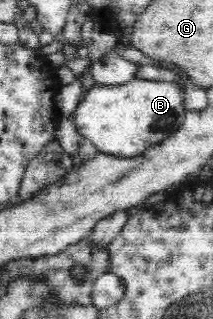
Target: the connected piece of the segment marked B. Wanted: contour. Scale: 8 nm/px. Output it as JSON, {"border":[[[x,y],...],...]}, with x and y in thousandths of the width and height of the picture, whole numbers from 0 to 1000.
{"border":[[[629,245],[601,260],[521,270],[446,260],[413,285],[394,282],[343,354],[343,376],[366,417],[418,436],[465,480],[629,492],[789,436],[854,392],[878,348],[864,332],[864,282],[826,257]]]}

